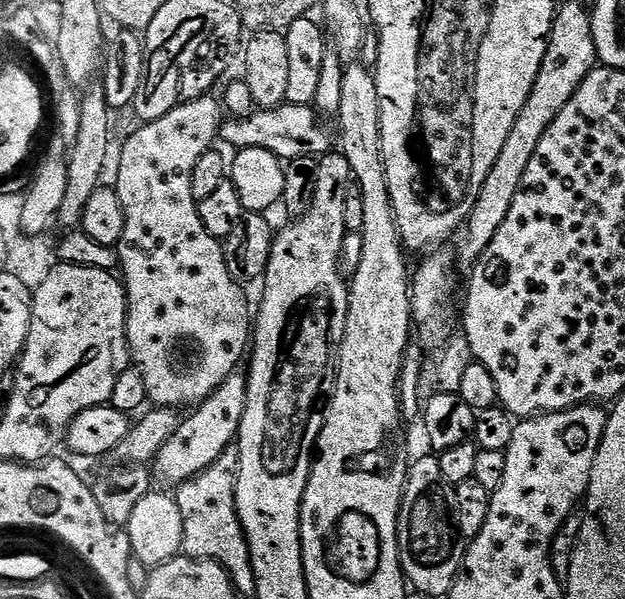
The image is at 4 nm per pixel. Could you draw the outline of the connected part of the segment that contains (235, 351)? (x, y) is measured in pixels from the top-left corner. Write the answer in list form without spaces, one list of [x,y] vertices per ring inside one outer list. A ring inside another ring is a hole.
[[[202,96],[190,102],[184,102],[182,106],[177,106],[171,112],[167,112],[167,116],[159,116],[159,120],[146,122],[145,126],[139,129],[139,132],[124,139],[123,160],[120,161],[119,182],[115,189],[119,196],[119,204],[123,204],[125,228],[115,249],[119,259],[119,274],[123,279],[125,296],[129,299],[129,324],[127,328],[129,353],[135,363],[136,370],[143,376],[143,384],[147,384],[149,402],[157,408],[182,408],[181,406],[193,408],[204,402],[206,398],[217,391],[219,384],[223,384],[223,380],[227,380],[227,376],[234,374],[240,367],[237,365],[240,364],[241,357],[243,357],[243,362],[251,346],[251,307],[249,299],[245,297],[242,283],[235,281],[227,268],[224,245],[215,236],[211,236],[211,232],[207,232],[207,228],[203,228],[203,220],[197,211],[198,203],[191,192],[191,172],[195,172],[195,164],[199,160],[199,156],[203,156],[203,152],[214,149],[219,138],[222,121],[222,103],[218,99],[216,102],[213,96]]]

